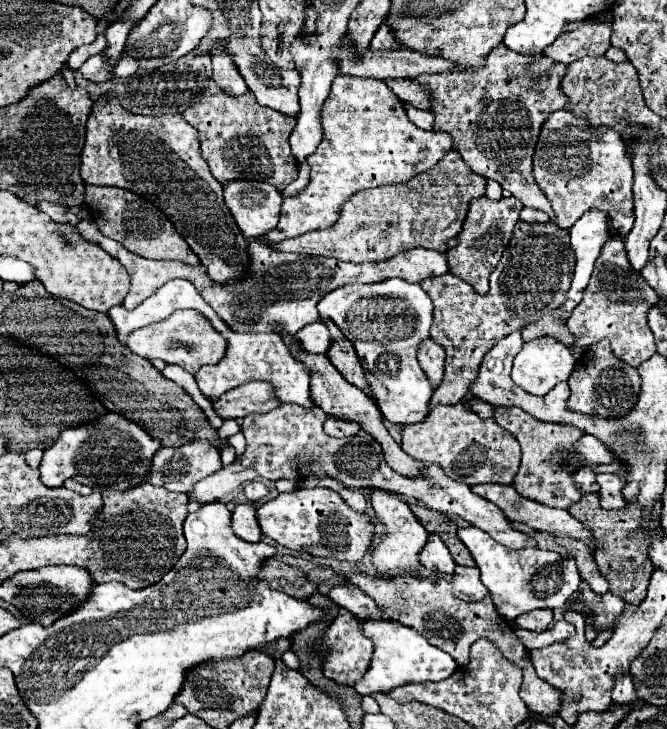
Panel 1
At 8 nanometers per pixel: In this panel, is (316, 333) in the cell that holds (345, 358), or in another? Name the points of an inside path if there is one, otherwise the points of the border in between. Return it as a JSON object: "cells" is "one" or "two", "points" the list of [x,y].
{"cells":"two","points":[[319,320],[322,321],[324,325],[326,325],[332,338],[331,347],[328,349],[328,351],[326,351],[325,354]]}

